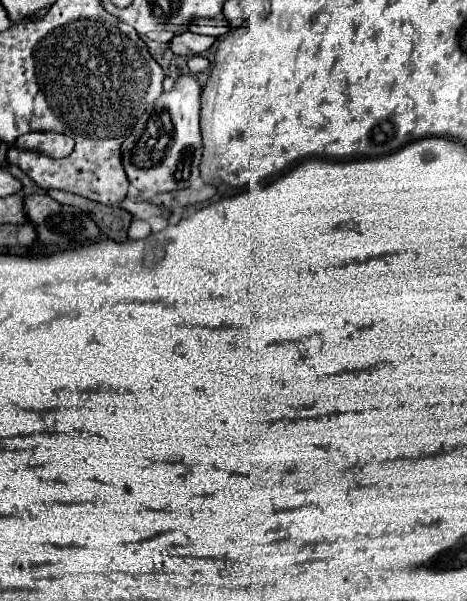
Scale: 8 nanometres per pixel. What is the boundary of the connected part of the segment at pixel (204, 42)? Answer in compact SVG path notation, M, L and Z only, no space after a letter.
M182 32L170 40L170 50L178 56L194 56L206 52L214 44L214 36L200 36L192 32Z

